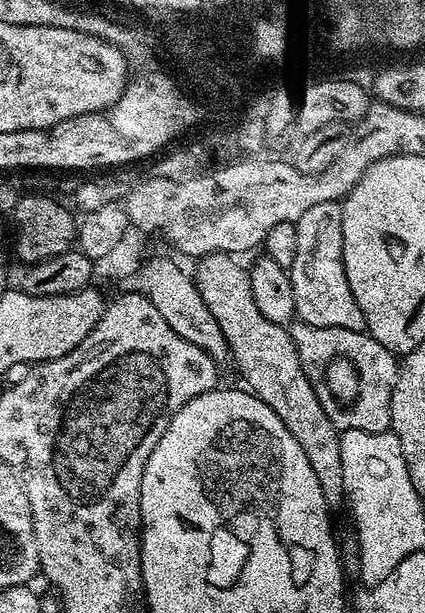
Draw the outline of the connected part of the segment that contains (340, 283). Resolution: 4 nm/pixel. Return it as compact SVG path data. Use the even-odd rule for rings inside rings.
M320 202L301 214L294 225L297 230L297 258L290 268L293 282L295 315L302 323L322 328L344 328L345 330L366 329L365 314L349 290L349 278L345 278L343 261L343 235L341 218L343 206L339 202Z

